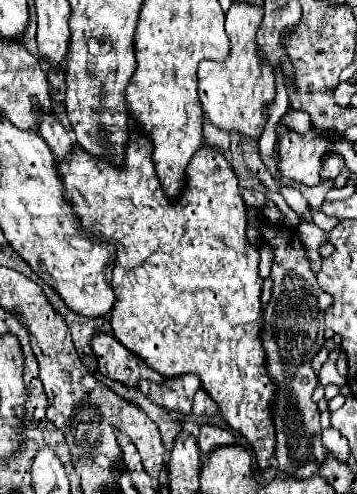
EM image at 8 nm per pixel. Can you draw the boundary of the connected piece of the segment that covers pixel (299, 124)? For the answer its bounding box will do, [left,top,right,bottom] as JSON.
[282,108,312,134]

